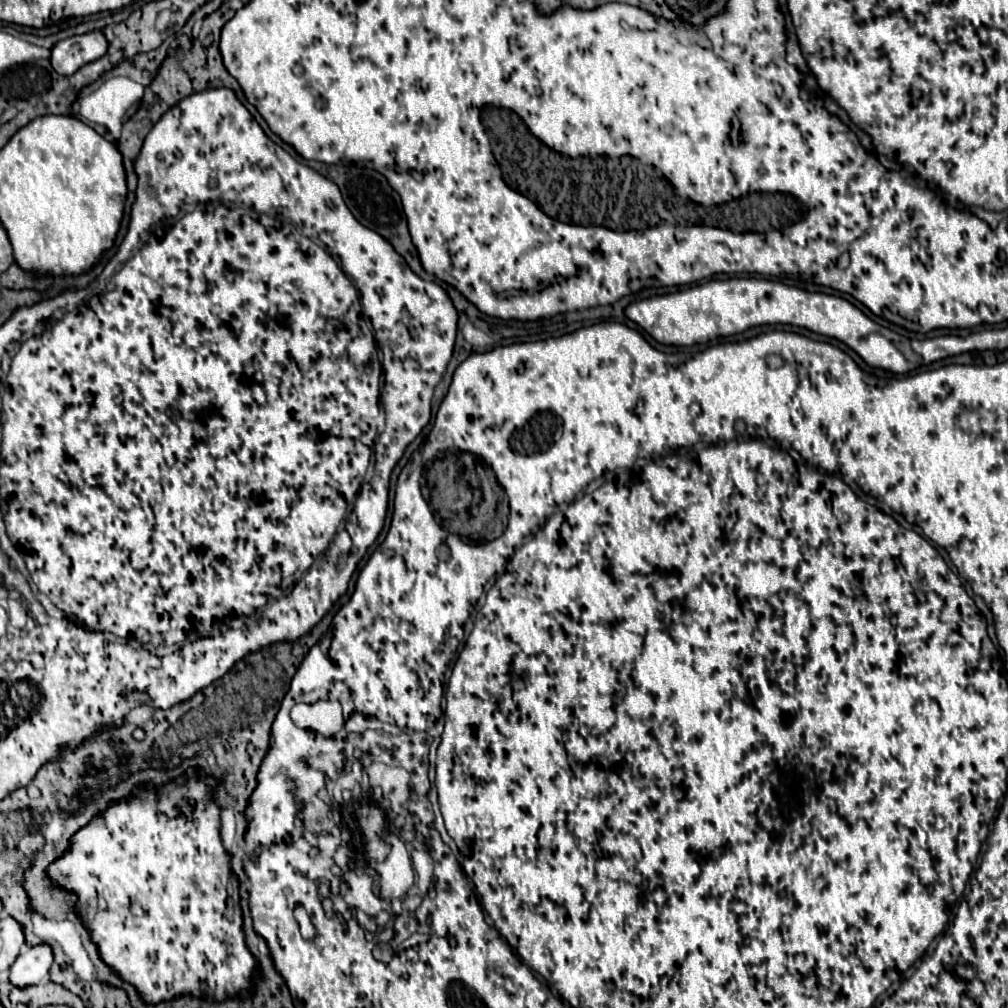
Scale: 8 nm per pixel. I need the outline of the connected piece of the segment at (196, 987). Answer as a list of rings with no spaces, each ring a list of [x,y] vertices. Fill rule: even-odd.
[[[192,787],[192,791],[190,791],[190,793],[186,793],[186,795],[184,795],[184,799],[186,799],[186,801],[188,801],[188,803],[190,803],[190,805],[188,805],[188,807],[186,807],[186,809],[184,809],[184,811],[182,811],[182,815],[180,815],[180,817],[172,817],[172,819],[168,819],[168,817],[166,817],[166,815],[164,815],[164,813],[160,813],[160,811],[158,811],[158,807],[156,807],[156,803],[154,803],[154,799],[152,799],[152,793],[150,793],[150,791],[148,791],[148,793],[144,793],[144,795],[140,795],[140,797],[136,797],[136,799],[130,799],[130,801],[126,801],[126,803],[118,803],[118,805],[114,805],[114,807],[112,807],[112,809],[108,809],[108,811],[106,811],[106,815],[104,815],[104,817],[98,817],[98,819],[94,819],[94,821],[92,821],[92,823],[90,823],[90,825],[88,825],[88,827],[84,827],[84,829],[80,829],[80,831],[78,831],[78,833],[76,833],[76,835],[74,835],[74,837],[72,837],[72,847],[70,847],[70,851],[68,851],[68,853],[66,853],[66,855],[62,855],[62,857],[60,857],[60,859],[58,859],[58,861],[56,861],[56,863],[52,863],[52,865],[50,865],[50,867],[48,867],[48,871],[50,871],[50,877],[52,877],[52,879],[54,879],[54,883],[58,883],[58,885],[62,885],[62,887],[66,887],[66,889],[70,889],[70,891],[74,891],[74,893],[76,893],[76,895],[78,895],[78,899],[80,899],[80,905],[78,905],[78,913],[80,913],[80,915],[82,915],[82,919],[84,919],[84,923],[86,923],[86,927],[88,927],[88,931],[90,931],[90,935],[92,935],[92,941],[94,941],[94,943],[96,943],[96,945],[98,945],[98,951],[100,951],[100,957],[102,957],[102,959],[104,959],[104,961],[106,961],[106,963],[108,963],[108,965],[110,965],[110,967],[112,967],[112,969],[114,969],[114,971],[116,971],[116,973],[118,973],[118,975],[120,975],[120,977],[122,977],[122,979],[126,979],[126,981],[128,981],[128,983],[132,983],[132,985],[134,985],[134,987],[136,987],[136,989],[138,989],[138,991],[140,991],[140,995],[142,995],[142,997],[144,997],[144,1001],[148,1001],[148,1003],[160,1003],[160,1001],[168,1001],[168,999],[174,999],[174,997],[178,997],[178,995],[182,995],[182,993],[192,993],[192,995],[198,995],[198,997],[206,997],[206,999],[218,999],[218,1001],[222,1001],[222,999],[224,999],[224,997],[228,997],[228,995],[242,995],[242,997],[246,997],[246,995],[248,995],[248,987],[250,987],[250,979],[252,979],[252,975],[254,975],[254,973],[256,973],[256,967],[258,967],[258,965],[256,965],[256,959],[254,959],[254,957],[252,957],[252,953],[250,953],[250,951],[248,951],[248,947],[246,947],[246,945],[244,945],[244,935],[242,935],[242,911],[240,911],[240,905],[238,905],[238,901],[240,901],[240,895],[238,895],[238,881],[236,881],[236,877],[234,877],[234,875],[230,875],[230,857],[228,857],[228,865],[224,865],[224,845],[222,845],[222,839],[220,839],[220,811],[218,811],[218,807],[216,807],[216,805],[214,805],[214,803],[208,803],[208,801],[202,801],[202,799],[196,799],[196,797],[192,797],[192,795],[194,795],[194,789],[196,789],[196,787]],[[136,903],[138,903],[138,905],[140,905],[140,911],[138,911],[138,913],[134,913],[134,909],[132,909],[132,907],[134,907],[134,905],[136,905]]]

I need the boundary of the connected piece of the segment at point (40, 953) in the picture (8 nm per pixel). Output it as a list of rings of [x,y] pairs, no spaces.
[[[48,943],[26,947],[20,951],[18,959],[10,967],[10,981],[16,987],[36,985],[48,975],[52,961],[54,961],[54,955]]]

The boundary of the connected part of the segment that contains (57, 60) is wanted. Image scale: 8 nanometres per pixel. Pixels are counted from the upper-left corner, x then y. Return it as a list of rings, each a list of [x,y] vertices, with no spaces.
[[[100,31],[74,35],[74,37],[58,41],[52,47],[50,63],[56,73],[72,75],[82,65],[102,57],[106,53],[106,49],[108,49],[108,41]]]

